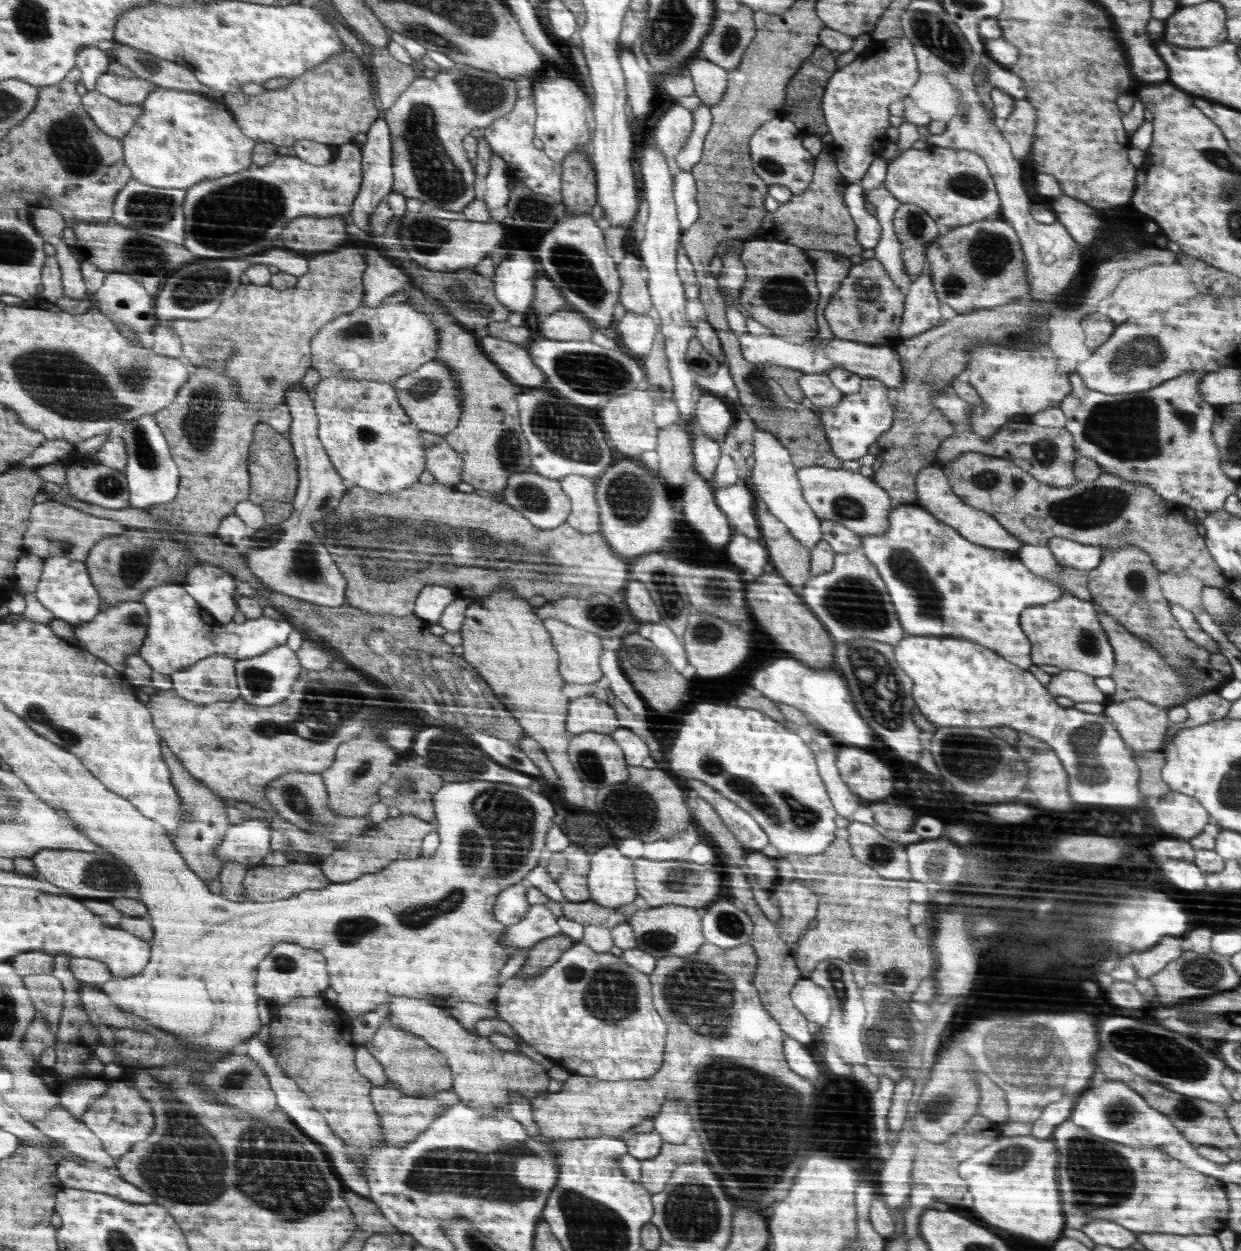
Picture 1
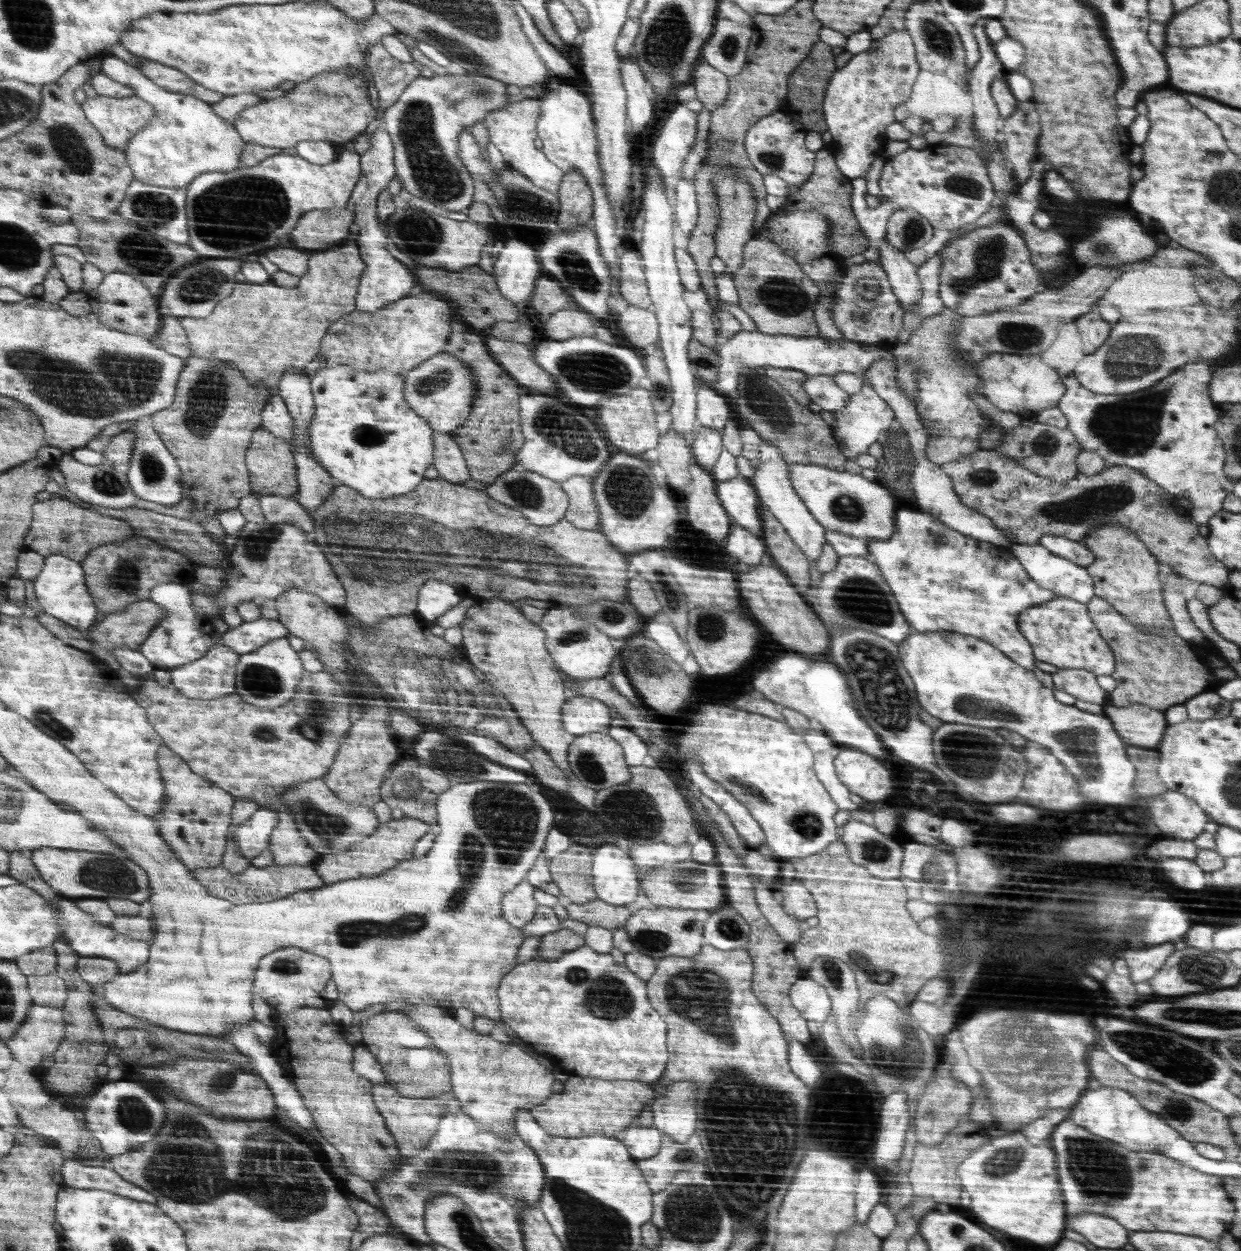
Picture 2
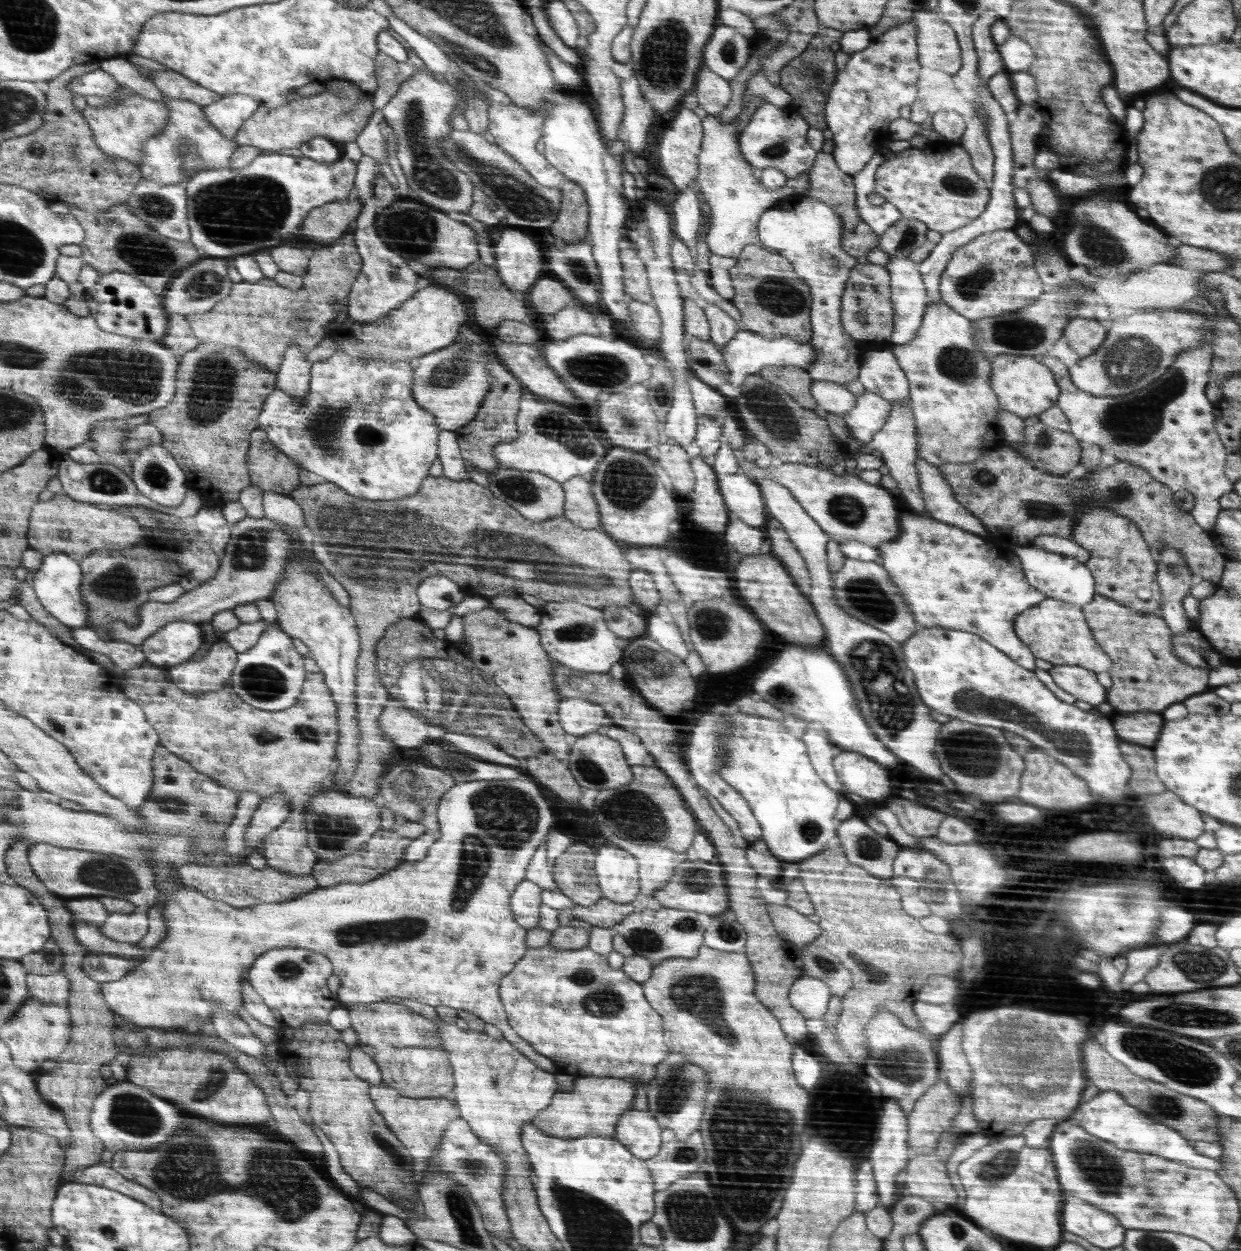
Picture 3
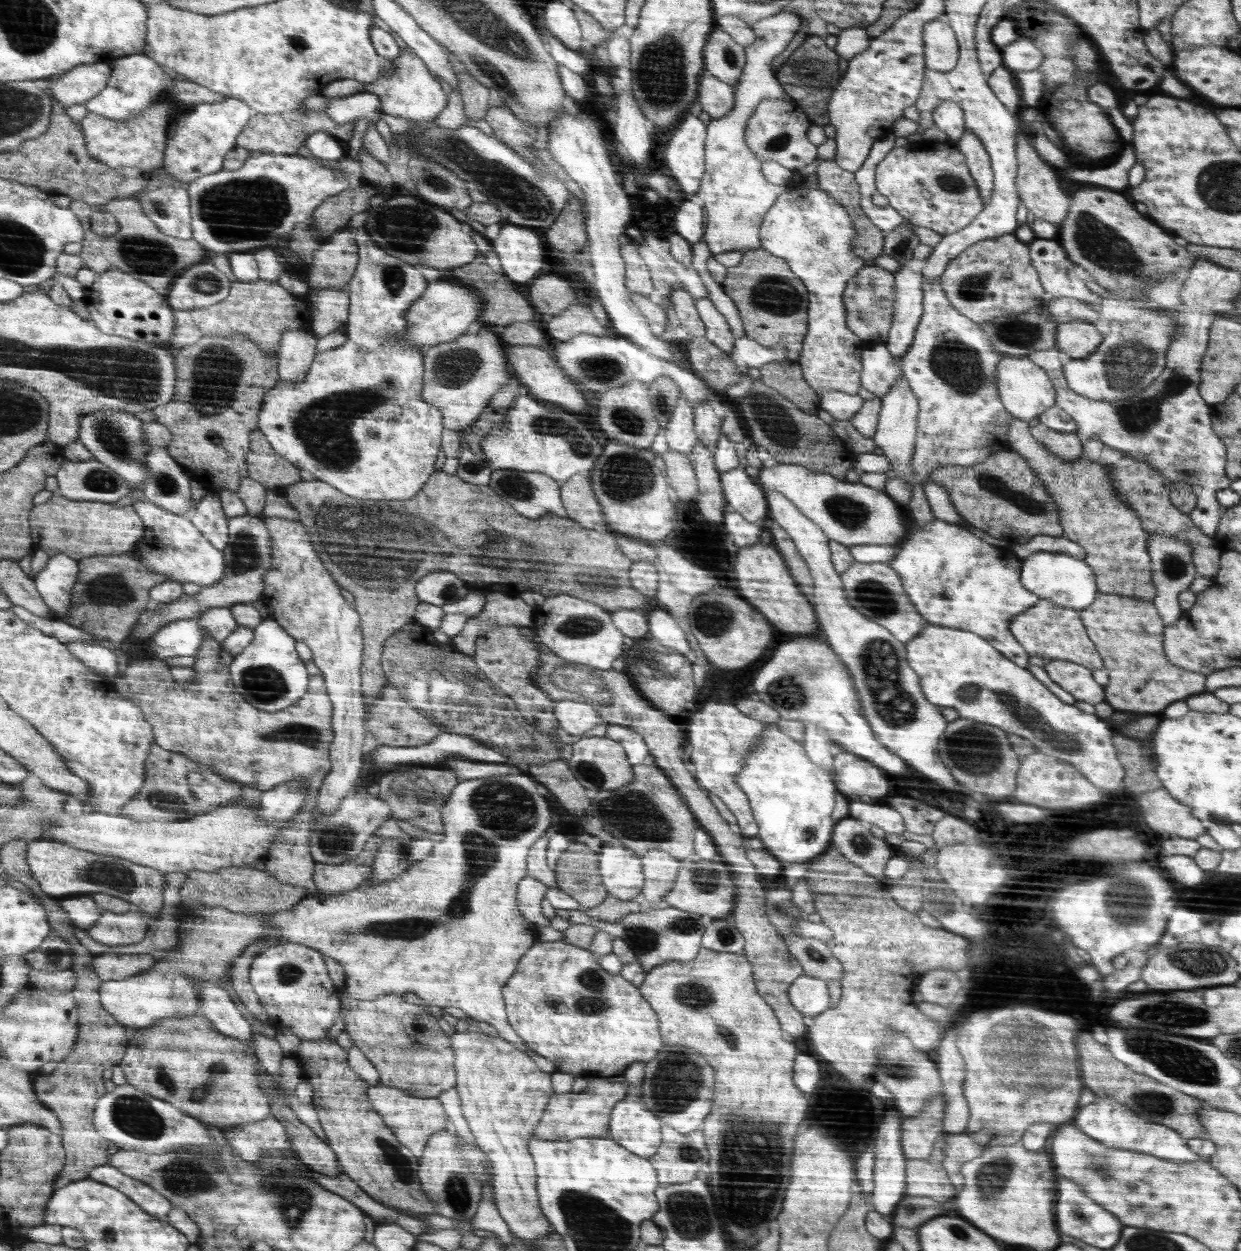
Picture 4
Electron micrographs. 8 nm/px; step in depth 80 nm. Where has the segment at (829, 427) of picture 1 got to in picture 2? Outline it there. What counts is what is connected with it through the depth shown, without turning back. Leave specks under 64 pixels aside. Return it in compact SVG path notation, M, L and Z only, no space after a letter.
M865 380L860 392L848 396L846 407L833 413L836 419L835 424L831 425L833 435L836 436L841 451L849 457L866 453L870 444L878 441L883 432L895 422L894 411Z

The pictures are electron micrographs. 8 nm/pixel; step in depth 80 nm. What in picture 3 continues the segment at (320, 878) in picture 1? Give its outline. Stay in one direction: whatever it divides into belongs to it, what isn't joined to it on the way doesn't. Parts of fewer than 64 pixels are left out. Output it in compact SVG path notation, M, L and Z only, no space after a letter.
M248 862L240 866L192 863L181 866L178 871L184 885L198 889L212 900L222 900L236 908L288 902L318 889L318 884L312 874L304 874L304 877L292 877L292 874L280 872L269 866L254 869Z

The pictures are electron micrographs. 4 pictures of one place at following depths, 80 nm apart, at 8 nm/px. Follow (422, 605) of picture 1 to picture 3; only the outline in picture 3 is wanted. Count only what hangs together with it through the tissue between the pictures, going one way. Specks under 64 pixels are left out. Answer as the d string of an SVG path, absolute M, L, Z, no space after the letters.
M445 576L428 577L419 584L419 597L424 609L448 610L462 602L465 595L456 581Z

